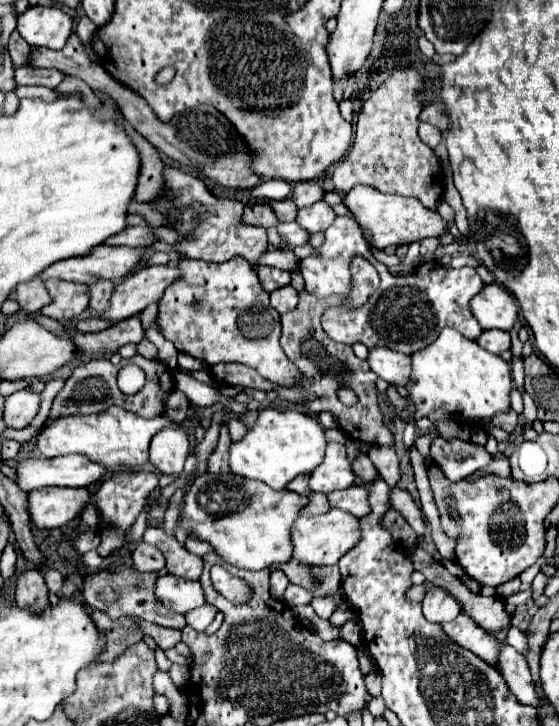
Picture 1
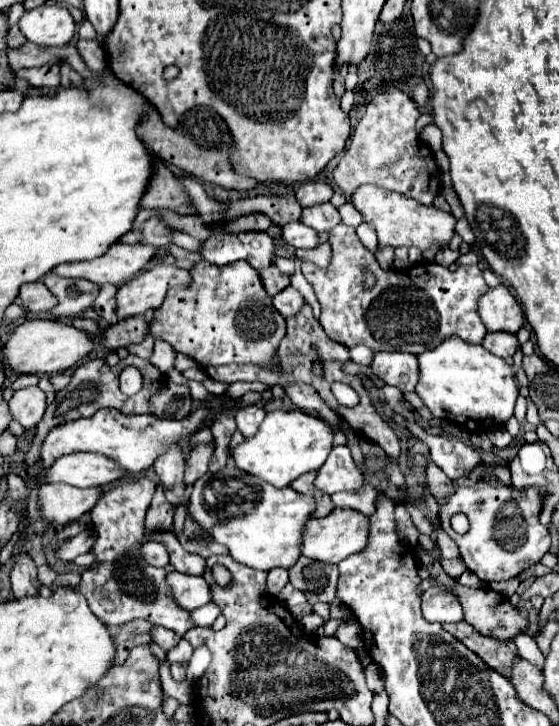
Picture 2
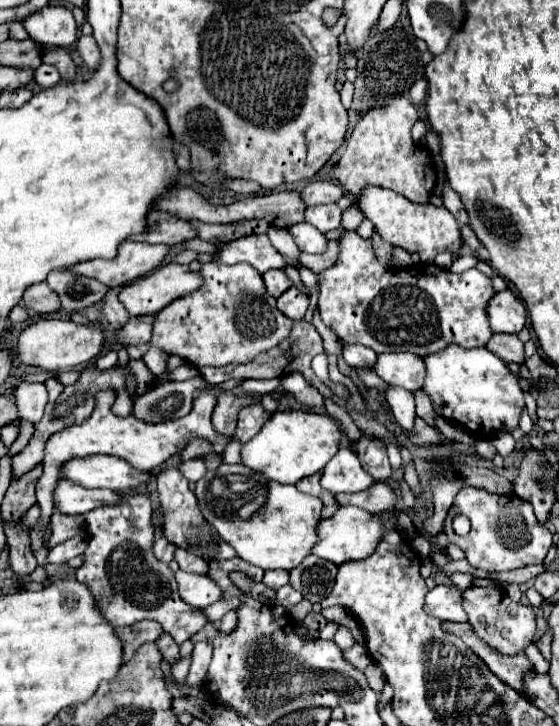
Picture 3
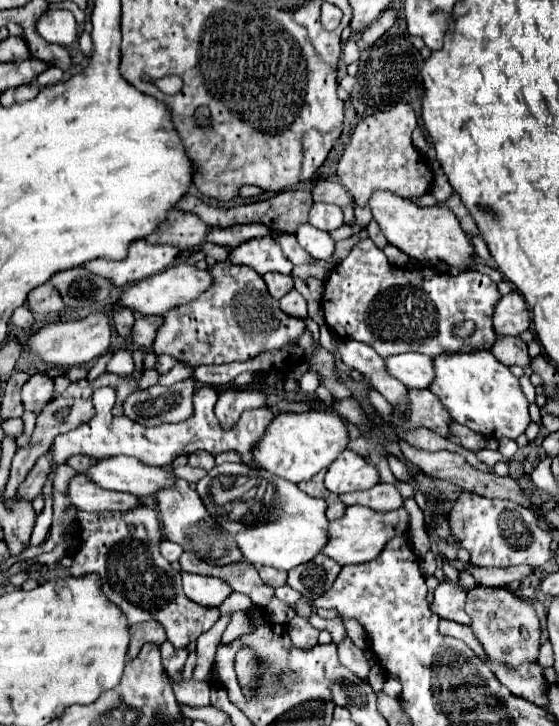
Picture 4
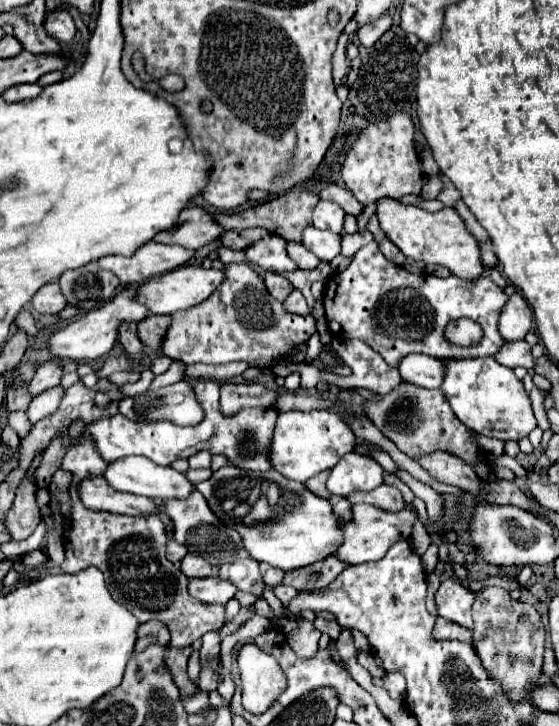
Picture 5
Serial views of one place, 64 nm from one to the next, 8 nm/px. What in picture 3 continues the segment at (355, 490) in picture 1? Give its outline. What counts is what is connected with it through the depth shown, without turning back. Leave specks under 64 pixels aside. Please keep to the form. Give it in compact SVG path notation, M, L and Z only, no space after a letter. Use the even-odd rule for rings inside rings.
M376 482L374 486L370 486L368 490L364 492L356 492L356 494L338 494L336 500L342 504L342 506L358 506L358 508L364 508L368 510L370 514L382 514L390 508L396 506L396 494L394 494L394 488L390 484L384 484L384 482Z

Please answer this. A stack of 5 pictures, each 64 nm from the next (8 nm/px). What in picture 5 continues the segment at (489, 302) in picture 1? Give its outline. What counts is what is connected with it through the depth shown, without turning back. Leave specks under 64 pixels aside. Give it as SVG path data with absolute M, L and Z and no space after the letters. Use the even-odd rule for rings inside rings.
M518 292L506 302L500 314L498 330L502 338L508 340L524 340L524 336L532 330L532 310Z

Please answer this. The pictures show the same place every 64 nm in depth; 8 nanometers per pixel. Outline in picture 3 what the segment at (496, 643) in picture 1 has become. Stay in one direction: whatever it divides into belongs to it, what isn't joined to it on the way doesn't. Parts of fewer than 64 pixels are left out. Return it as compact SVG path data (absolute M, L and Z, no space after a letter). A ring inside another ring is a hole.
M442 622L442 630L450 632L458 638L462 638L466 642L468 648L472 648L484 662L486 666L510 688L522 692L522 676L526 676L526 672L534 672L532 662L526 658L526 654L518 654L518 656L502 656L498 652L494 652L488 644L484 644L484 640L480 640L474 630L470 628L470 624L456 624L456 622Z

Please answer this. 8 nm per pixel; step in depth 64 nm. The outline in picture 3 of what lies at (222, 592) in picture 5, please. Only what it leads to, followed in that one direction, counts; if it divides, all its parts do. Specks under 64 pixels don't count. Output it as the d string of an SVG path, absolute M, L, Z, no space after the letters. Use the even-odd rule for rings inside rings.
M176 572L180 596L186 604L194 608L206 608L222 598L220 586L210 576L190 574L190 572Z

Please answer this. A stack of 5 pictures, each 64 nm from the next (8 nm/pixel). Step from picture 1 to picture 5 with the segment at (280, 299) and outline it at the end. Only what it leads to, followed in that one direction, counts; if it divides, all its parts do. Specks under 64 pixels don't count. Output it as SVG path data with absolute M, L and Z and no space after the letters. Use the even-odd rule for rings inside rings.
M294 290L294 292L286 298L284 308L286 308L288 312L292 312L292 314L300 314L300 316L310 314L308 304L306 304L306 300L304 300L304 296L302 296L302 292L300 292L300 290Z

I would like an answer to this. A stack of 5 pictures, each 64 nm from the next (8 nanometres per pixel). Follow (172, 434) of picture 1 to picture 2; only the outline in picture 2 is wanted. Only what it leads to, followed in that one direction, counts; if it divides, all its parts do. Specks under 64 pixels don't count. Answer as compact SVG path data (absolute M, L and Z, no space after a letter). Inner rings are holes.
M172 446L166 450L166 454L158 456L154 470L160 478L160 484L164 488L166 500L178 508L180 504L184 504L188 508L188 500L182 500L184 496L184 452L180 450L180 446Z

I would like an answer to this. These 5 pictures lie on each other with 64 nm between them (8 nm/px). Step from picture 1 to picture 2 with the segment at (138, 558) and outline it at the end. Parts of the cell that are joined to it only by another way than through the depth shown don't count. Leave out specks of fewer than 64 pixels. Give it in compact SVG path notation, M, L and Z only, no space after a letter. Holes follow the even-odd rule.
M150 540L150 542L144 544L142 554L144 554L146 562L152 564L152 566L168 566L168 558L170 556L168 556L164 544L156 544L154 540Z

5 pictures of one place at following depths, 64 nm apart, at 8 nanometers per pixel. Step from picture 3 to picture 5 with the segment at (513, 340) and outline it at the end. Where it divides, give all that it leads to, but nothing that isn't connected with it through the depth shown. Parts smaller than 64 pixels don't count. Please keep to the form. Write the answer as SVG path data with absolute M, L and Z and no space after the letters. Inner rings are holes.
M518 340L518 342L506 342L500 352L494 356L500 364L508 366L508 368L516 368L516 366L524 366L528 370L534 368L534 358L532 358L532 352L530 352L530 344L524 342L524 340Z

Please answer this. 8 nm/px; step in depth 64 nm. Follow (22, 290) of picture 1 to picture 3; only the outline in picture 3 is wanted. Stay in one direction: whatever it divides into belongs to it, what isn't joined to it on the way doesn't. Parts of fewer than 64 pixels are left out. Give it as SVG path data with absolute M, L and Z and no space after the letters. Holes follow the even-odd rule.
M46 282L34 284L24 292L24 304L34 314L50 314L60 310L60 298Z

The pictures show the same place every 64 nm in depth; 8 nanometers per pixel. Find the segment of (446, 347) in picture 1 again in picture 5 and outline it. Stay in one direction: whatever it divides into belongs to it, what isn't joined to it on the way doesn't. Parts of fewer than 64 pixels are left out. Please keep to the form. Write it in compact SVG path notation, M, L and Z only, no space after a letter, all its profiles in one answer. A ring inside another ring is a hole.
M470 358L470 360L446 360L446 374L442 390L456 414L456 418L478 434L498 440L522 440L538 426L530 396L516 374L498 364L494 358Z

